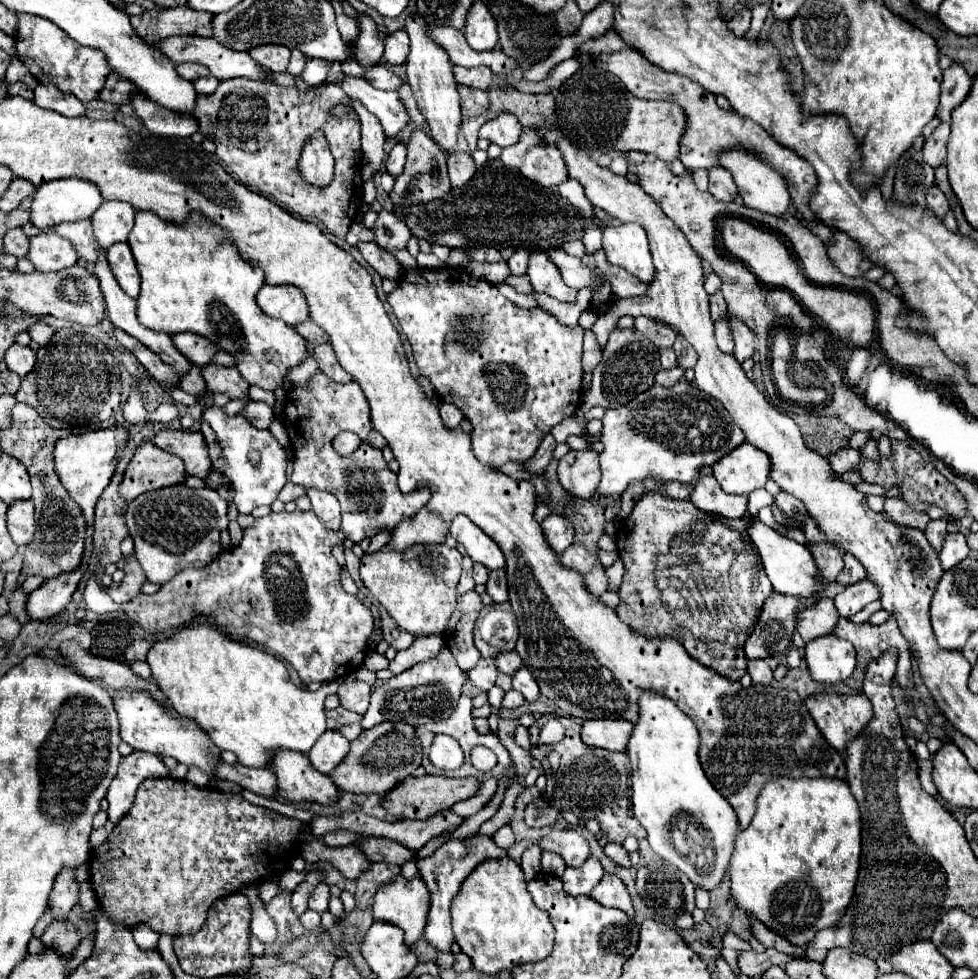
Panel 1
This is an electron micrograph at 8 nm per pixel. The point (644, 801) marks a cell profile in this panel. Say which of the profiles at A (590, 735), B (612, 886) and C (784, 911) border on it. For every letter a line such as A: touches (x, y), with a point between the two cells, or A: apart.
A: touches (628, 738)
B: apart
C: touches (732, 853)

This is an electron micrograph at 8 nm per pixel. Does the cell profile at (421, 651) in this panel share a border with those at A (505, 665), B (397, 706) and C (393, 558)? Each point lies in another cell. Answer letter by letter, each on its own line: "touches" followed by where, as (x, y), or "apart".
A: apart
B: touches (420, 662)
C: touches (427, 635)

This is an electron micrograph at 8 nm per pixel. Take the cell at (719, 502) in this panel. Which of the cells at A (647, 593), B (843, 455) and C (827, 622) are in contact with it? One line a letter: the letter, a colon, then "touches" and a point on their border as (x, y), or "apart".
A: touches (697, 507)
B: apart
C: apart

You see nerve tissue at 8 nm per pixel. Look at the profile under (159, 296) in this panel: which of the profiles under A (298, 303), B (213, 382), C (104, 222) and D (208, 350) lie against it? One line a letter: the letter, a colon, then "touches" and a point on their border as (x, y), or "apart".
A: touches (265, 313)
B: touches (242, 376)
C: touches (132, 226)
D: touches (200, 335)

